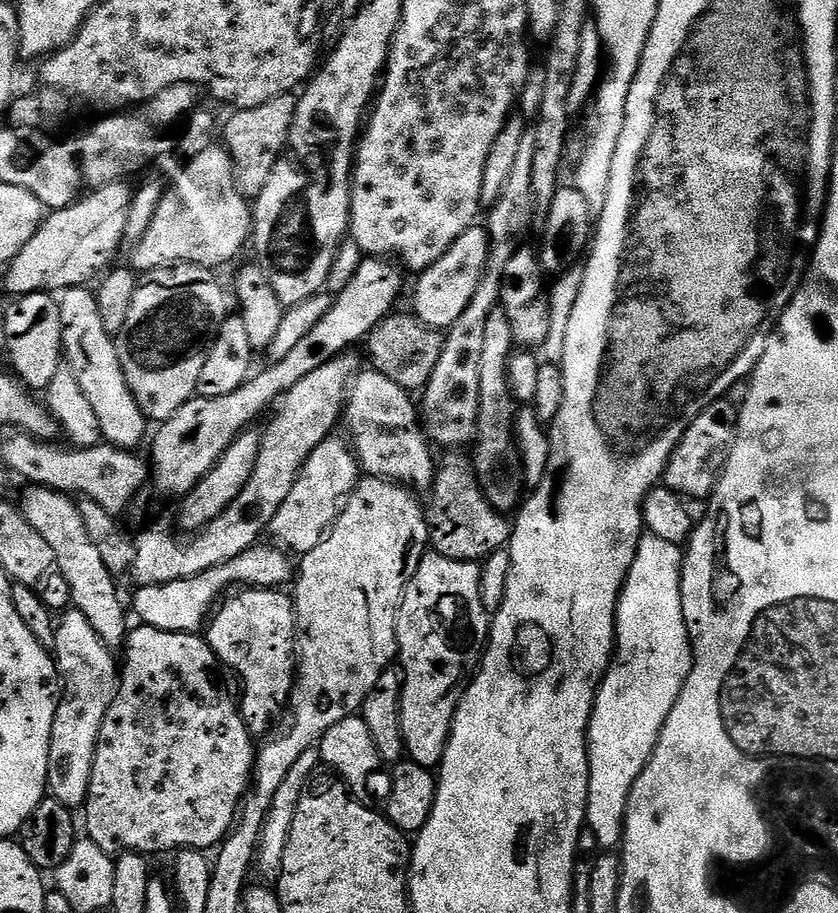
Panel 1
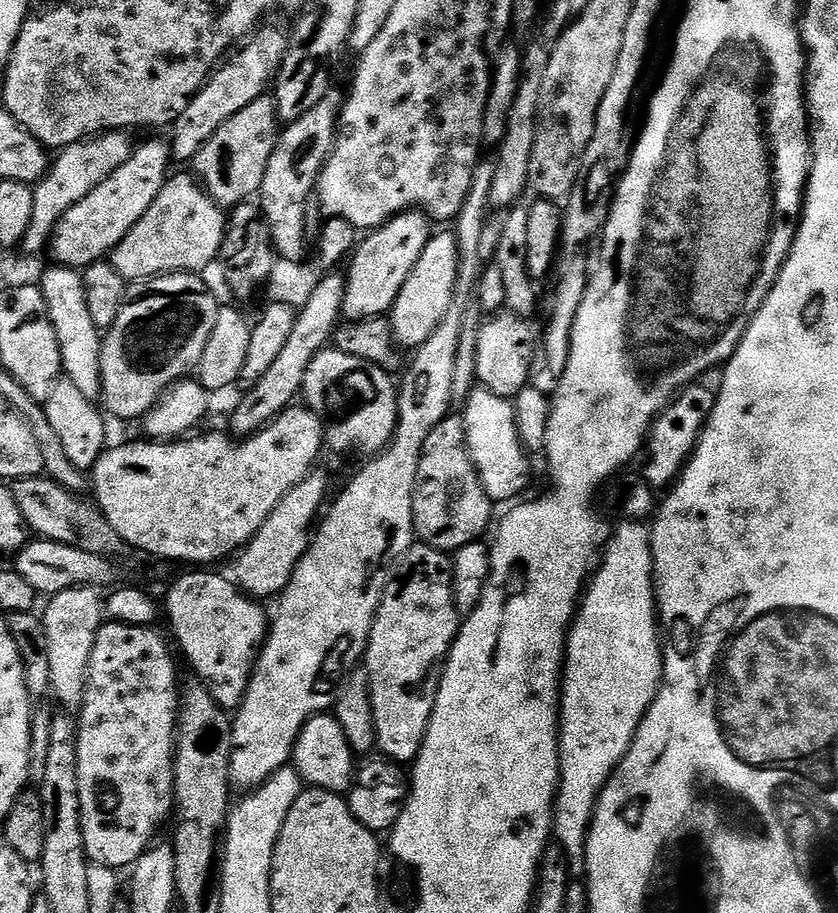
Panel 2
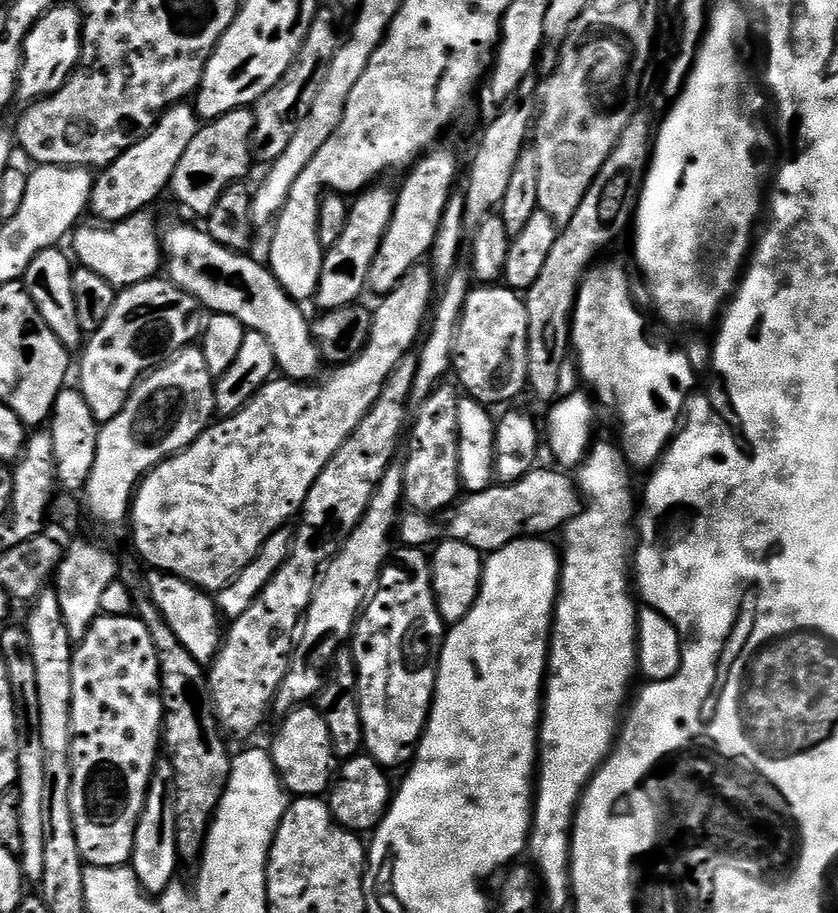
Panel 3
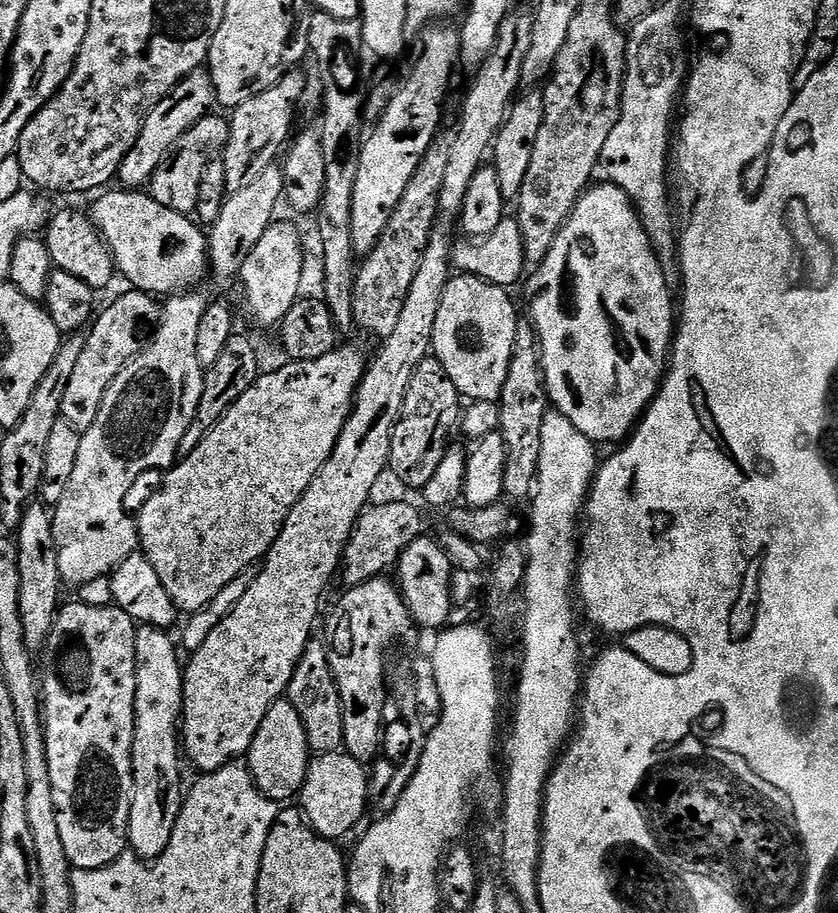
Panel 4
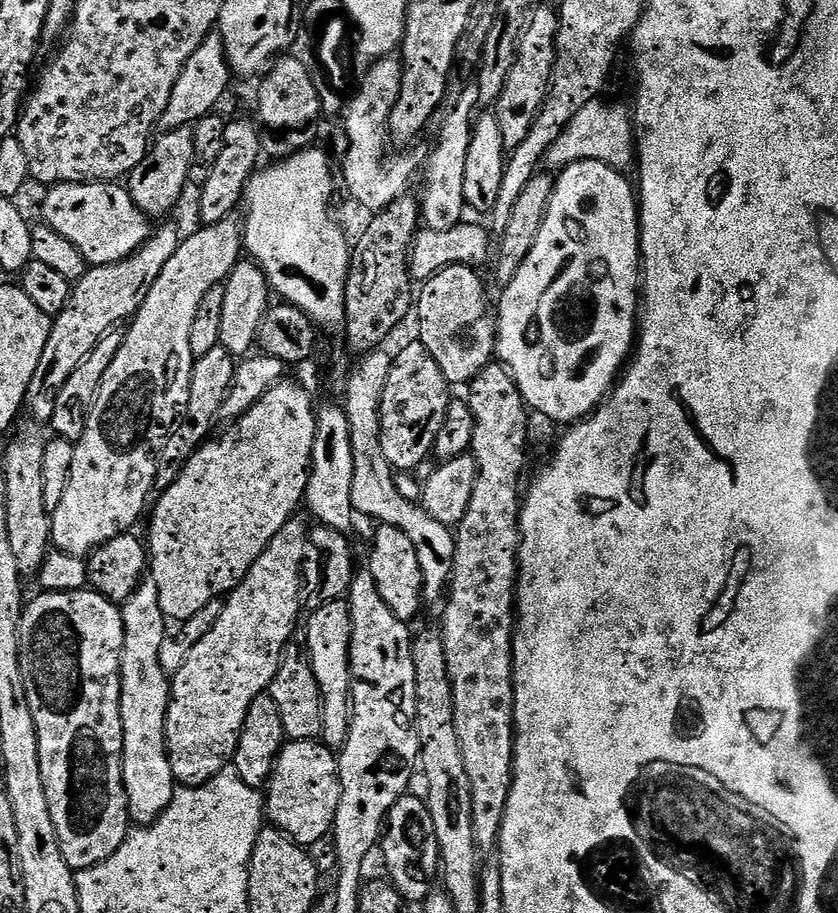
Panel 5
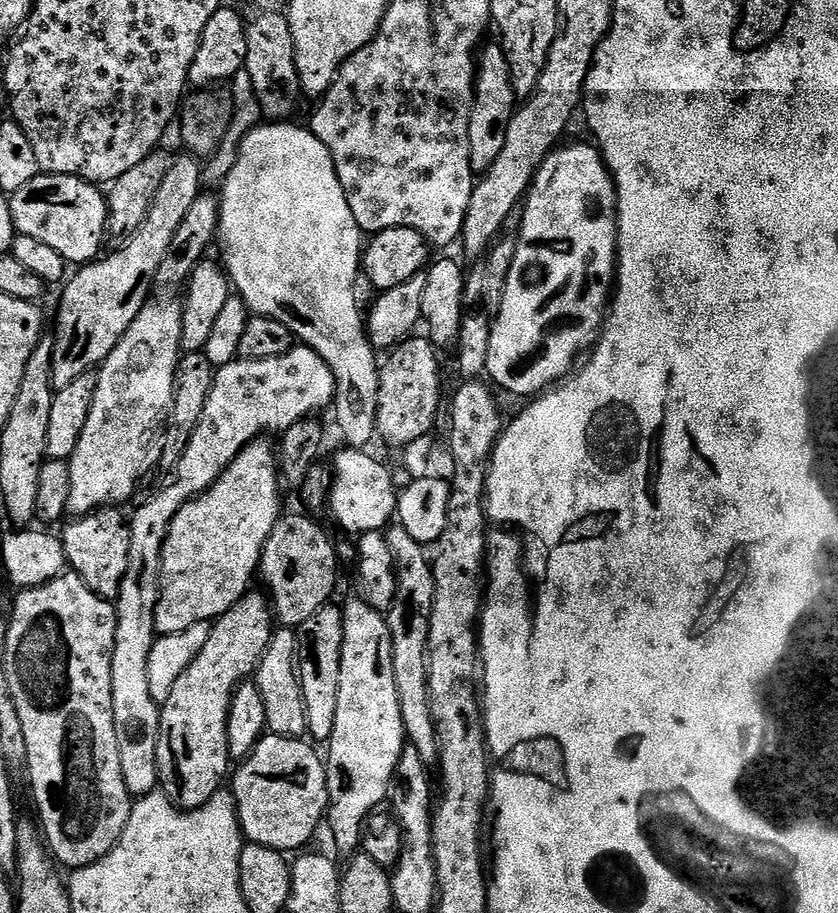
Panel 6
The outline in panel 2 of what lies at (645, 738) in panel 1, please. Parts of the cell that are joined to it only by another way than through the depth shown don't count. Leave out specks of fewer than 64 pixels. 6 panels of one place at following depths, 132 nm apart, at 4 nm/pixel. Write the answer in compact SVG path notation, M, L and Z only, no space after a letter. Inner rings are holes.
M621 523L609 535L602 559L586 585L578 615L568 630L568 651L564 654L560 690L560 790L556 793L554 836L572 858L581 855L600 792L630 750L664 678L666 656L663 651L660 653L662 632L658 627L656 587L652 585L652 538L643 523Z

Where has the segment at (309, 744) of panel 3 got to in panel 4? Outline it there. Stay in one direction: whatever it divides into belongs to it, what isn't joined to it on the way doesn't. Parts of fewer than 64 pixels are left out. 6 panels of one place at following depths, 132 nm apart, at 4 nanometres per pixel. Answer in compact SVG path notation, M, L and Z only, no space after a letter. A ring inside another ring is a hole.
M286 698L276 700L274 706L266 710L266 718L262 718L262 726L258 726L258 734L254 734L254 742L246 753L248 772L256 783L257 790L267 800L295 801L306 780L309 759L306 726L302 726L298 710L294 710L294 706Z

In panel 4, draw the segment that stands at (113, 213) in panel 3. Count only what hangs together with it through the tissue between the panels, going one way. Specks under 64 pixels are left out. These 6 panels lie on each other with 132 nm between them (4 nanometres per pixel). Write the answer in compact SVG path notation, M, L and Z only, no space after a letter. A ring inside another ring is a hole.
M206 70L191 72L178 86L174 86L167 96L162 97L150 110L150 114L144 119L142 130L138 134L138 142L126 154L118 173L118 180L125 189L140 190L151 180L154 170L170 154L174 142L186 134L194 122L198 122L203 116L209 115L216 104L216 91L212 85L212 76Z

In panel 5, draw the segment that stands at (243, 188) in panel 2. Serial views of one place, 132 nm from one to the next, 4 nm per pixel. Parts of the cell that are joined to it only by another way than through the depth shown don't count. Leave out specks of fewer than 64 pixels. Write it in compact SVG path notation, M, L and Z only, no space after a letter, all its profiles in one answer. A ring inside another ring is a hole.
M191 127L173 128L160 135L155 137L146 158L126 180L126 187L133 202L149 218L166 215L183 198L184 187L189 187L192 166L196 163L196 143Z

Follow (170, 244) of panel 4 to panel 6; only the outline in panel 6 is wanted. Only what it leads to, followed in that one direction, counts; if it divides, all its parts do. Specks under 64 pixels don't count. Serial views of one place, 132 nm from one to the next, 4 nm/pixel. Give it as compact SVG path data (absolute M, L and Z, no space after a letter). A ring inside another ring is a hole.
M41 174L26 182L22 190L11 193L10 203L17 233L46 242L46 246L58 250L69 265L93 263L106 248L108 201L97 185L76 176Z

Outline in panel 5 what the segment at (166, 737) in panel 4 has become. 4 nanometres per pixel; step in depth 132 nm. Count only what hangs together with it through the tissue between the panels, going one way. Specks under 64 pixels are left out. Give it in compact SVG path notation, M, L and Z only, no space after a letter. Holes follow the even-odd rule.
M145 579L136 593L123 601L124 645L120 663L120 709L124 731L124 765L122 778L128 795L128 818L133 825L155 824L156 819L170 806L178 781L172 772L166 742L168 703L172 701L172 685L160 655L166 638L166 617L158 602L158 586Z

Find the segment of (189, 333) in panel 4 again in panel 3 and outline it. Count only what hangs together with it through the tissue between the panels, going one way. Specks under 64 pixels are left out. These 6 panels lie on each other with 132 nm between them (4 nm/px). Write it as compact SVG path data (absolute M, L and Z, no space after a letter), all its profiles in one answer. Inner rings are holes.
M200 347L183 348L160 367L141 376L128 395L126 406L101 427L94 468L82 493L86 512L104 524L120 524L123 520L125 523L133 495L145 475L169 456L189 448L216 415L214 378L206 370ZM76 540L63 549L60 566L54 577L54 590L58 594L58 606L62 606L62 618L66 622L66 630L73 641L79 642L88 632L90 625L101 615L102 593L106 586L117 583L118 556L107 552L100 544L87 544L84 540Z

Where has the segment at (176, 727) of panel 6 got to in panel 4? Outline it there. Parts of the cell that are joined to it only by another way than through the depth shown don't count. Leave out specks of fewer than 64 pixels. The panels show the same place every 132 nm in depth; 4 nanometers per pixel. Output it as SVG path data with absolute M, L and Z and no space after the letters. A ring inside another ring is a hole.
M440 230L433 231L429 238L429 244L422 254L421 261L418 262L417 274L414 276L414 282L410 285L409 294L406 296L406 302L402 305L401 314L398 315L398 322L395 323L394 330L390 336L382 340L381 348L377 350L376 357L367 361L364 376L360 380L360 384L356 387L356 395L352 401L352 413L348 416L346 426L342 430L342 434L338 438L338 442L334 446L334 450L330 454L330 458L322 466L322 470L318 470L318 474L310 482L310 486L306 486L306 490L302 494L302 498L298 498L298 502L291 510L288 511L288 517L285 518L283 526L280 528L280 536L268 548L268 555L264 557L259 565L254 582L250 582L250 590L246 590L246 594L242 594L242 602L238 602L238 606L234 606L226 614L226 618L222 618L218 622L218 626L214 626L214 630L210 630L210 638L206 638L206 642L202 642L202 646L198 646L198 650L191 653L190 659L187 661L184 668L184 710L182 713L182 748L186 753L186 760L197 768L197 773L207 774L217 772L222 766L239 761L241 757L247 753L248 747L254 742L254 734L258 734L258 726L262 726L262 718L266 718L266 710L270 710L270 706L274 706L274 702L281 699L287 693L290 686L290 678L296 672L298 662L302 658L302 654L308 649L309 640L313 639L314 632L312 627L316 624L316 615L320 612L320 599L324 596L324 587L328 584L328 579L332 575L337 575L338 569L341 567L341 560L344 557L344 548L351 537L351 532L355 528L355 522L359 518L360 513L364 511L370 504L372 499L372 491L376 488L376 483L380 480L380 475L386 472L388 468L388 459L390 458L390 442L394 438L394 426L400 421L400 411L404 405L406 390L410 386L410 378L418 370L418 366L429 359L430 349L432 347L432 339L434 338L434 320L437 317L439 302L442 299L442 292L446 288L450 277L453 275L452 267L452 250L454 240L451 240L446 233Z

